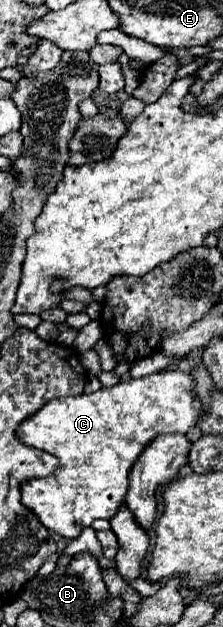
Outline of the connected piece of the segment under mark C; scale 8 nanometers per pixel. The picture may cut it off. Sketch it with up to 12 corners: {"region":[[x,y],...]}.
{"region":[[164,370],[50,400],[18,426],[56,456],[22,504],[74,540],[110,520],[158,434],[186,434],[194,378]]}

